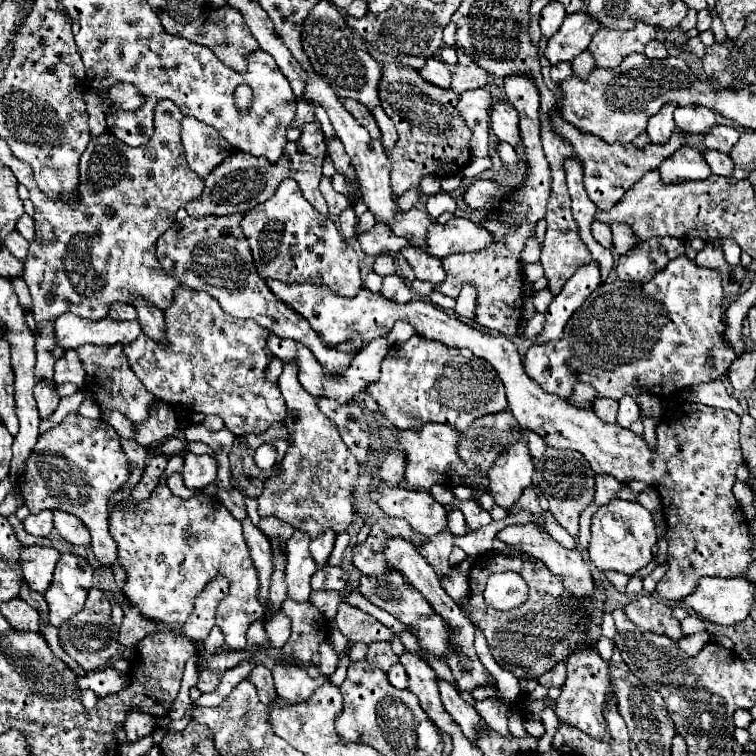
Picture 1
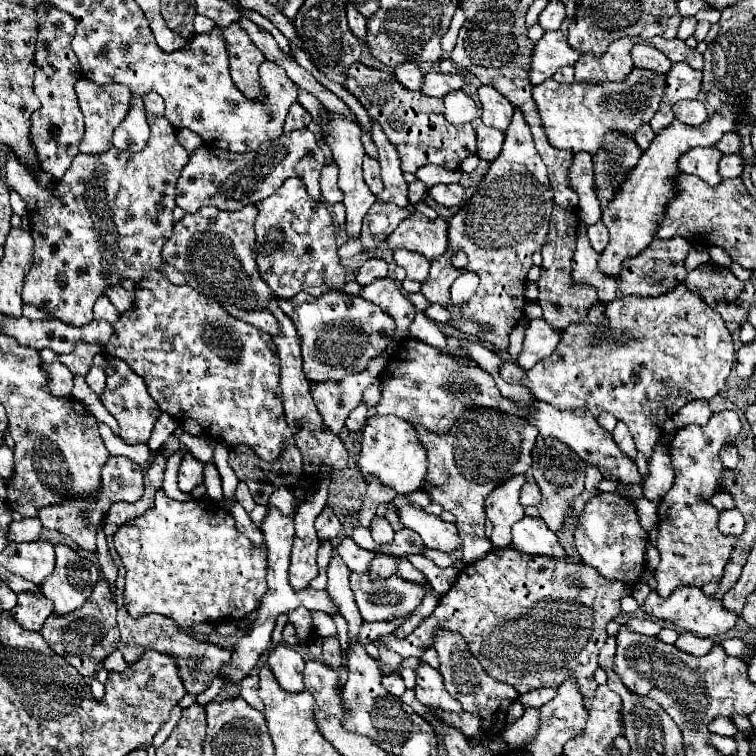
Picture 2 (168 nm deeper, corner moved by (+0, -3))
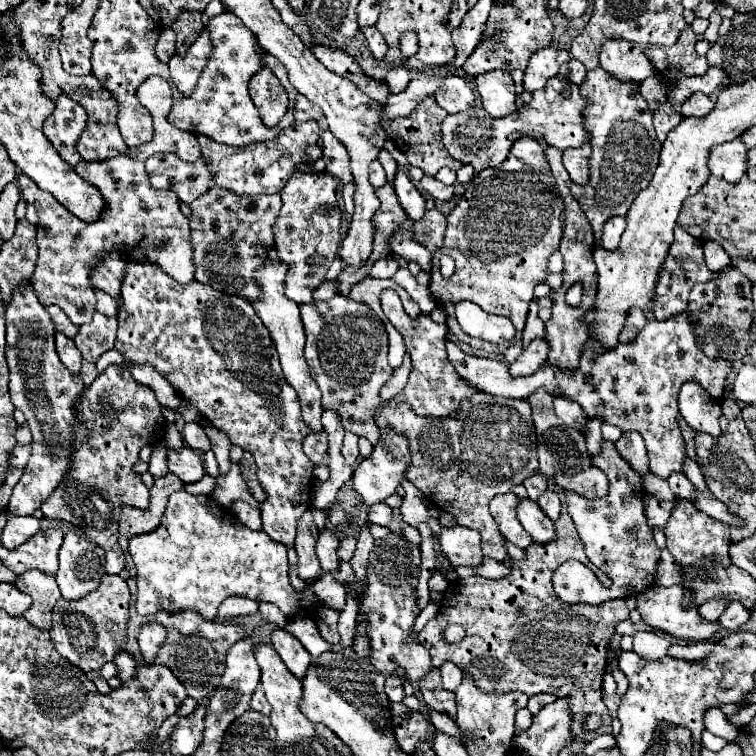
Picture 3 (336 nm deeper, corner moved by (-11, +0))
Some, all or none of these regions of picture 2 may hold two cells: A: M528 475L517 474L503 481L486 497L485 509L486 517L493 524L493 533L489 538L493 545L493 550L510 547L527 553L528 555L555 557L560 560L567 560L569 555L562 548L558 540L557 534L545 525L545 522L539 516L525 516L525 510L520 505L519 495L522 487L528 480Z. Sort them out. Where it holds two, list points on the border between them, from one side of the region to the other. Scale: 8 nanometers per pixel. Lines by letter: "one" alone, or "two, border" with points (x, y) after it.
A: two, border (524, 517), (520, 518), (511, 527), (509, 546)

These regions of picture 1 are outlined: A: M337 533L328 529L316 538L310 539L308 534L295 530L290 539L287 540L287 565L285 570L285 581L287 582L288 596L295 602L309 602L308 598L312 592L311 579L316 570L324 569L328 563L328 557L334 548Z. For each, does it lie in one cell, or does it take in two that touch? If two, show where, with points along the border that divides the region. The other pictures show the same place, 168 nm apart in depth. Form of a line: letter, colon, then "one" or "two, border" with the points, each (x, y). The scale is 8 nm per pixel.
A: two, border (311, 539), (308, 548), (318, 569)

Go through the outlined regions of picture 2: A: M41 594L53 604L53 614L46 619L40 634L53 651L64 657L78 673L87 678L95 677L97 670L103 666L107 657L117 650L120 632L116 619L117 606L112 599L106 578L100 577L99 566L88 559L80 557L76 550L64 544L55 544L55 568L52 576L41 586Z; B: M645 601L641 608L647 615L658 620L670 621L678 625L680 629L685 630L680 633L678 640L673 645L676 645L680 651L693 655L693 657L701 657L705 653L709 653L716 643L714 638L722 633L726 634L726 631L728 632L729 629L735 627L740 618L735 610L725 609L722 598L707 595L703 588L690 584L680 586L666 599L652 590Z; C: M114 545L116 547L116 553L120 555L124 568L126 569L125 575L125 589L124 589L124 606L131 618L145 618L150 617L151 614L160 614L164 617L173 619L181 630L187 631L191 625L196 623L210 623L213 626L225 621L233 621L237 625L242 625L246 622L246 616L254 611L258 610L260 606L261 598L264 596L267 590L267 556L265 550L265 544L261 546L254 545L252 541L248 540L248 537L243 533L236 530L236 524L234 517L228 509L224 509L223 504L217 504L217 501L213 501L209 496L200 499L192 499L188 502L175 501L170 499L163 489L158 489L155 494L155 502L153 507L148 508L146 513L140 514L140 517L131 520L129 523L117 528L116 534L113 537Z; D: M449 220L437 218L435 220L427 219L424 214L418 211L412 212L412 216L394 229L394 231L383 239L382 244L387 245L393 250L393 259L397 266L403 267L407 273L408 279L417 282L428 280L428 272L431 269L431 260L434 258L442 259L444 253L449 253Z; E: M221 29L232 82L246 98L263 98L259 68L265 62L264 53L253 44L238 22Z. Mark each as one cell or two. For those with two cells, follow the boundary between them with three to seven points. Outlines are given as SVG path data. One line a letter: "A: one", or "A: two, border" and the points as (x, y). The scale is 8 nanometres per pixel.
A: two, border (100, 577), (93, 585), (82, 606), (65, 615), (53, 614)
B: two, border (685, 631), (689, 630), (699, 636), (707, 636), (713, 639)
C: one
D: two, border (393, 250), (404, 247), (413, 252), (418, 252), (430, 260)
E: one

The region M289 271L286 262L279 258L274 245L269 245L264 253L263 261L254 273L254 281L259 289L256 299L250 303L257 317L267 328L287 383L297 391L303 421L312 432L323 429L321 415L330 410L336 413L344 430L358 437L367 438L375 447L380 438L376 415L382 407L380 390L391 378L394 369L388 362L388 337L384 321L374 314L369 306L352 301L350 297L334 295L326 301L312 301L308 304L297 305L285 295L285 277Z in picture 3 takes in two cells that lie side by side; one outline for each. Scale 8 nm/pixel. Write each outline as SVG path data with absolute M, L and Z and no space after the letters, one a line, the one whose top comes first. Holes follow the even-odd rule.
M269 245L265 250L260 268L254 273L259 295L256 295L256 299L251 299L250 303L270 334L276 354L279 356L284 378L297 391L303 421L307 423L312 432L321 431L323 429L321 415L324 412L321 406L322 394L320 394L316 381L311 377L310 368L304 357L306 334L302 324L302 315L300 315L300 305L289 300L285 295L287 271L289 271L287 263L279 258L275 246Z
M334 295L326 301L302 304L300 315L302 315L302 324L306 334L304 357L310 368L311 377L316 381L320 394L322 394L322 409L336 413L344 430L358 437L367 438L367 441L375 447L380 438L380 430L375 422L378 409L382 407L380 390L394 371L388 362L388 337L384 321L380 320L380 317L374 314L369 306L340 295Z

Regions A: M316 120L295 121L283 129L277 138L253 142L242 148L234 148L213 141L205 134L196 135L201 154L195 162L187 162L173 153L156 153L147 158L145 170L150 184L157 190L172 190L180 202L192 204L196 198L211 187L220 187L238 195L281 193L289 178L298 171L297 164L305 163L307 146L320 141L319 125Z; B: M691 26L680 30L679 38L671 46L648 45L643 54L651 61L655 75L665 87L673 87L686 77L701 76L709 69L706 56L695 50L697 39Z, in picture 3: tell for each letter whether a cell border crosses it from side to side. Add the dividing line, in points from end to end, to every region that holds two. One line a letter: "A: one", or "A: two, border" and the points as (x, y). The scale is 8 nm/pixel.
A: one
B: one

